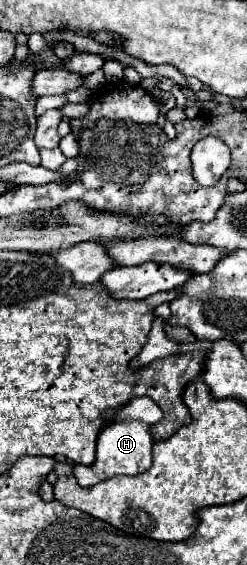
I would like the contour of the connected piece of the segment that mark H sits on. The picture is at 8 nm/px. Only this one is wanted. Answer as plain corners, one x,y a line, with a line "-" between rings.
132,398
112,420
106,420
104,428
96,440
96,462
90,466
74,466
74,476
80,486
94,486
96,482
120,476
120,474
140,474
152,464
152,426
162,420
162,410
150,398

